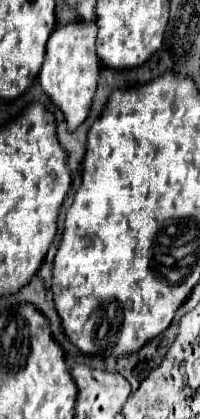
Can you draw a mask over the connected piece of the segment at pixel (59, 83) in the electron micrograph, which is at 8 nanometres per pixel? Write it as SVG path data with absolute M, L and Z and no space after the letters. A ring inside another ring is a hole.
M76 20L66 26L56 26L46 44L46 58L38 74L38 80L42 90L50 96L50 100L64 112L68 130L76 130L86 120L96 92L96 82L100 72L100 60L96 56L96 46L94 46L96 34L98 28L94 22Z

